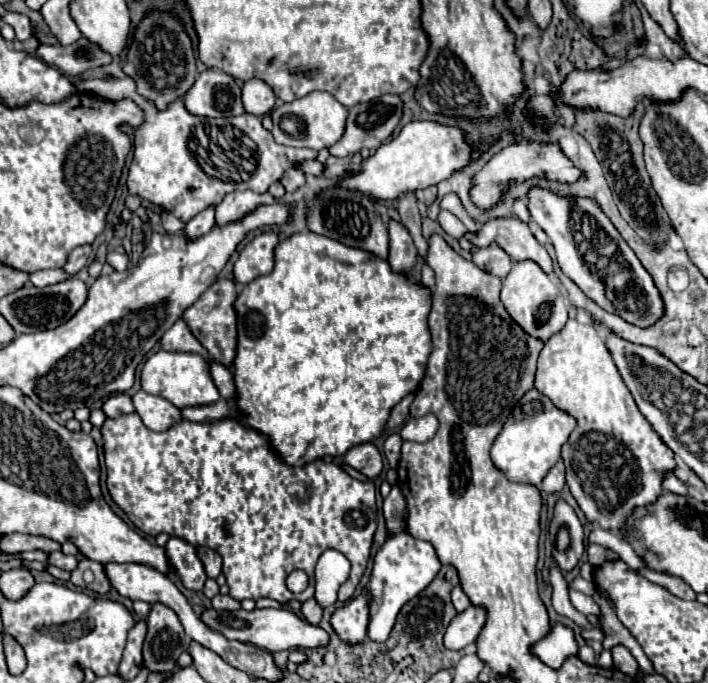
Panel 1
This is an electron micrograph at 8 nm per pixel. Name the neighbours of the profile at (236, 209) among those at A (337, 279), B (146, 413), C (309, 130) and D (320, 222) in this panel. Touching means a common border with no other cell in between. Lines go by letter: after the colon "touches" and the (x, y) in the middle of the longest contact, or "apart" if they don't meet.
A: apart
B: apart
C: apart
D: apart

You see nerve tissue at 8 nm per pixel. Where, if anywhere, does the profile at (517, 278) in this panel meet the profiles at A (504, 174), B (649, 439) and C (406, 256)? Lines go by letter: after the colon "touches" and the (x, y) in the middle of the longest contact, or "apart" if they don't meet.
A: apart
B: touches (556, 331)
C: apart

